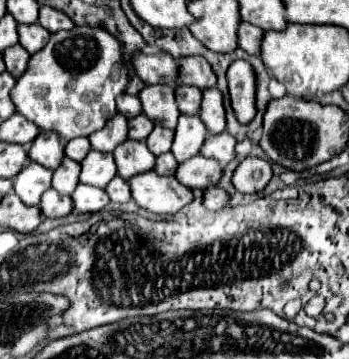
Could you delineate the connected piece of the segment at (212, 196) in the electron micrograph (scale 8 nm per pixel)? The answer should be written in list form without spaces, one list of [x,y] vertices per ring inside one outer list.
[[[220,187],[206,189],[206,195],[204,195],[204,205],[206,205],[206,209],[210,209],[210,211],[220,211],[220,209],[224,209],[228,203],[230,203],[230,195],[228,195],[224,189],[220,189]]]

